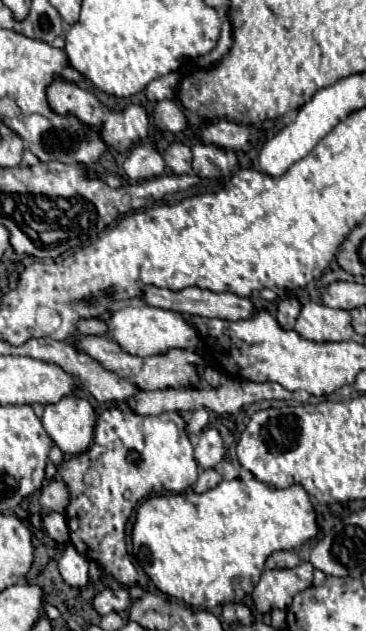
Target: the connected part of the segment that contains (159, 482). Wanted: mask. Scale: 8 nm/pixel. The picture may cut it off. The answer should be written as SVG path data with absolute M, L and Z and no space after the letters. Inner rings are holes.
M112 407L112 409L106 409L98 417L92 445L84 453L66 459L58 467L64 483L68 485L68 493L70 493L70 505L66 507L66 517L68 517L72 545L76 547L76 551L80 555L84 555L90 561L96 561L104 569L104 573L112 575L118 583L122 583L126 587L132 587L138 581L137 569L130 561L128 551L126 551L126 523L128 523L134 507L142 499L160 495L164 491L182 493L182 491L190 489L198 479L198 465L194 461L194 449L192 449L192 443L184 431L184 425L186 423L178 413L160 413L156 417L148 417L148 415L138 415L134 411L124 413L116 407ZM130 449L134 449L142 455L144 463L140 467L134 467L126 461L126 453Z

